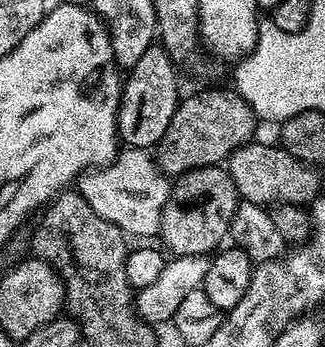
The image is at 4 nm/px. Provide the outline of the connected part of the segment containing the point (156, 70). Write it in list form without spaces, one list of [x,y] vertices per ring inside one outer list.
[[[163,46],[148,48],[146,54],[142,54],[142,58],[138,58],[138,62],[134,62],[134,66],[127,69],[120,90],[120,109],[116,115],[119,139],[127,147],[155,149],[162,134],[166,134],[166,126],[170,126],[170,118],[182,99],[182,91],[176,85],[175,71],[177,69]]]

